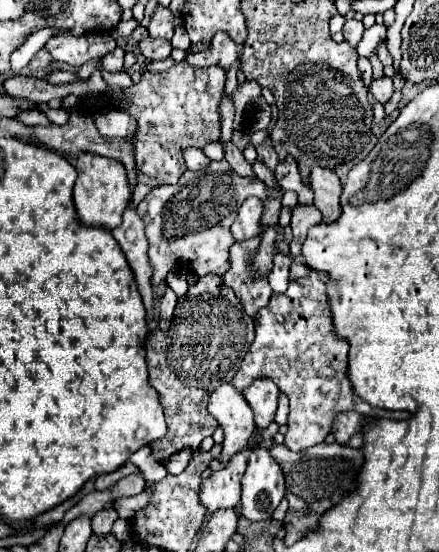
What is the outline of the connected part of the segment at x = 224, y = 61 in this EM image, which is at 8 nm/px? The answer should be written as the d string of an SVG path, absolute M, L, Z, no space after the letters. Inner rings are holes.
M219 31L211 41L211 49L209 51L199 51L199 53L189 53L187 63L191 67L197 67L197 69L217 65L217 67L223 67L227 71L235 65L237 57L239 57L237 45L223 31Z

